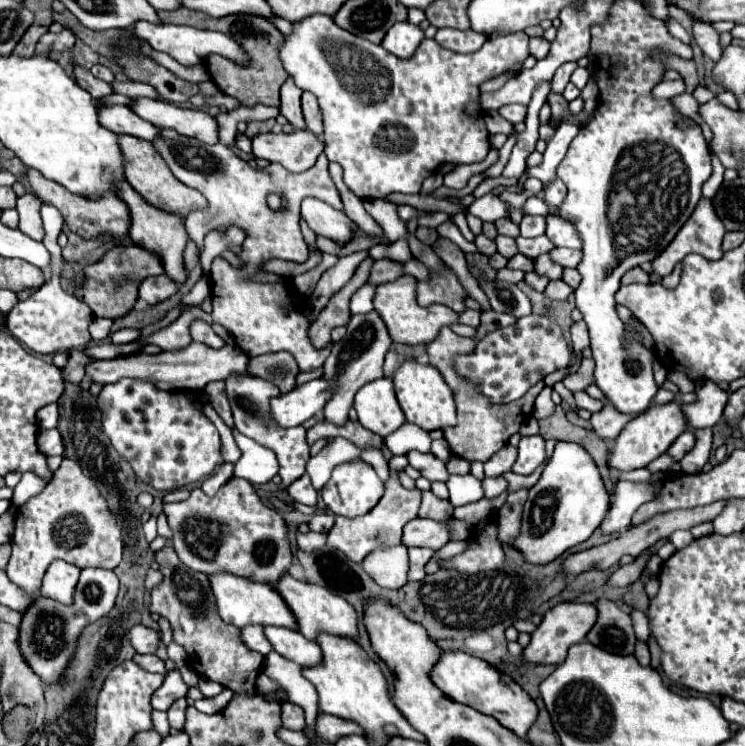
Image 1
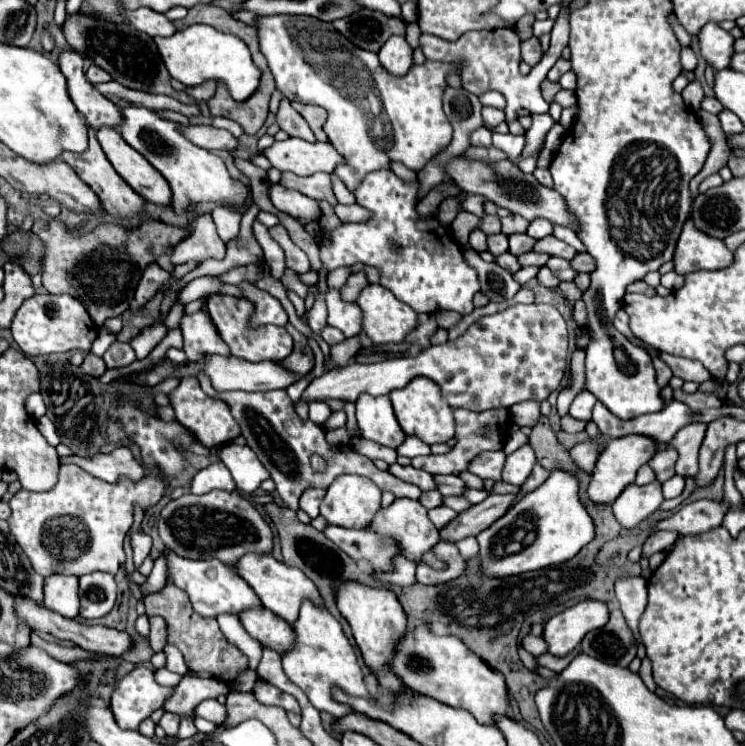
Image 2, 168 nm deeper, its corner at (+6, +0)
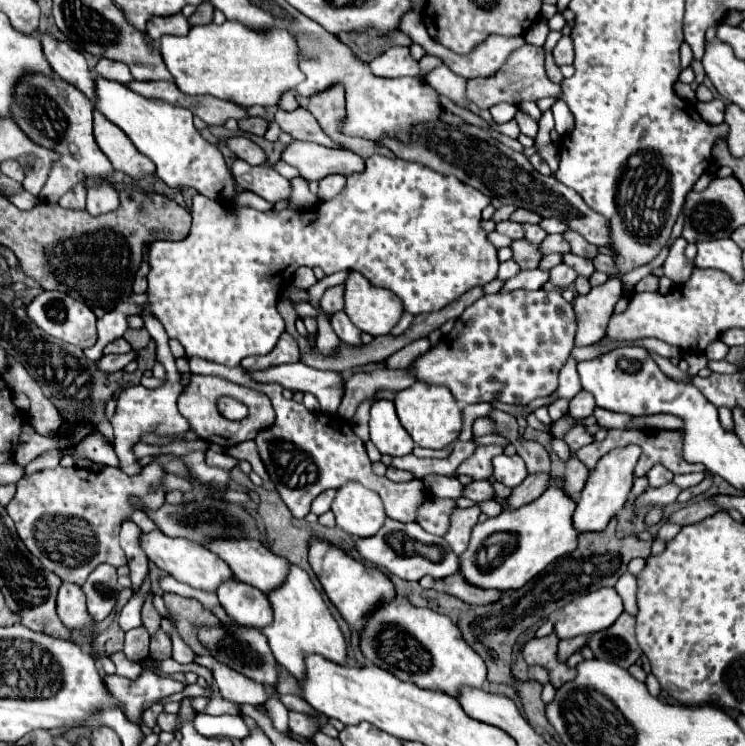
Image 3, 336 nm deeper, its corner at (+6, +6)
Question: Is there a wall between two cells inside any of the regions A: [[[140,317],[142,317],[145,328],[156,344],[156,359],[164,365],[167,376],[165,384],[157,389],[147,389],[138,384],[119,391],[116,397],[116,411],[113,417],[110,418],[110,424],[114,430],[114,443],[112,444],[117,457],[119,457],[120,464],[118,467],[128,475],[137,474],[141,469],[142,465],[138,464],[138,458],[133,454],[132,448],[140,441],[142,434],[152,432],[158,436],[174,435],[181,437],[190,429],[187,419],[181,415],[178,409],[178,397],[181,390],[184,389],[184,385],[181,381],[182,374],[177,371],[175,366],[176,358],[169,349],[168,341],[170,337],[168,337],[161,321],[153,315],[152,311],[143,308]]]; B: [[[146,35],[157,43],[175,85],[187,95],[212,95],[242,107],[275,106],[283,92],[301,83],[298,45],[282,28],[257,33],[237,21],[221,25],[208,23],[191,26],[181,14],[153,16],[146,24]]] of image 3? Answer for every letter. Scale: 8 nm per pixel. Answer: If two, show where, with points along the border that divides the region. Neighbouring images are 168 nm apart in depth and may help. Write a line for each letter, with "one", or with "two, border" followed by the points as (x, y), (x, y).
A: one
B: two, border (192, 26), (181, 35), (163, 34), (157, 42)

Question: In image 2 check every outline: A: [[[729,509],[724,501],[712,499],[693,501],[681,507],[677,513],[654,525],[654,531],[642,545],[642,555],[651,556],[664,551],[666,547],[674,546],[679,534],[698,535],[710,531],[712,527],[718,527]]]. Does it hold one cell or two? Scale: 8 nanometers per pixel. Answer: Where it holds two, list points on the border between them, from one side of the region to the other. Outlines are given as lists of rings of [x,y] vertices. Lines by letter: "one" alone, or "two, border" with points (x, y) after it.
A: two, border (654, 530), (676, 529), (680, 533)

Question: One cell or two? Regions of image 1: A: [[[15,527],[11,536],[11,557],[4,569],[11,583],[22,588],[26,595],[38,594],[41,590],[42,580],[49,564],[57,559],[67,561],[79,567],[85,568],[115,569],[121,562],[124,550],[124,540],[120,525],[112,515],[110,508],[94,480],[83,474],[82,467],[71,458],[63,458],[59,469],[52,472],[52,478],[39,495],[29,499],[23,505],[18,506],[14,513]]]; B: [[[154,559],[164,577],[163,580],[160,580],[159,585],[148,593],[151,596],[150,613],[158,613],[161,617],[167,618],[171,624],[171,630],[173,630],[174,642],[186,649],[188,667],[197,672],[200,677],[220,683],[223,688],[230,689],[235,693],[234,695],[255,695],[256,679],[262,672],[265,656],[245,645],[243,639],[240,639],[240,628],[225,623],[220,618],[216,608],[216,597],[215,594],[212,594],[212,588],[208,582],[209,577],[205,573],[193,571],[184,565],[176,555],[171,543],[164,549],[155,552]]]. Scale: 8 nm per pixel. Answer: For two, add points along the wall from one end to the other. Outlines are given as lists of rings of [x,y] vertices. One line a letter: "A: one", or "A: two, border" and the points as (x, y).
A: one
B: one

